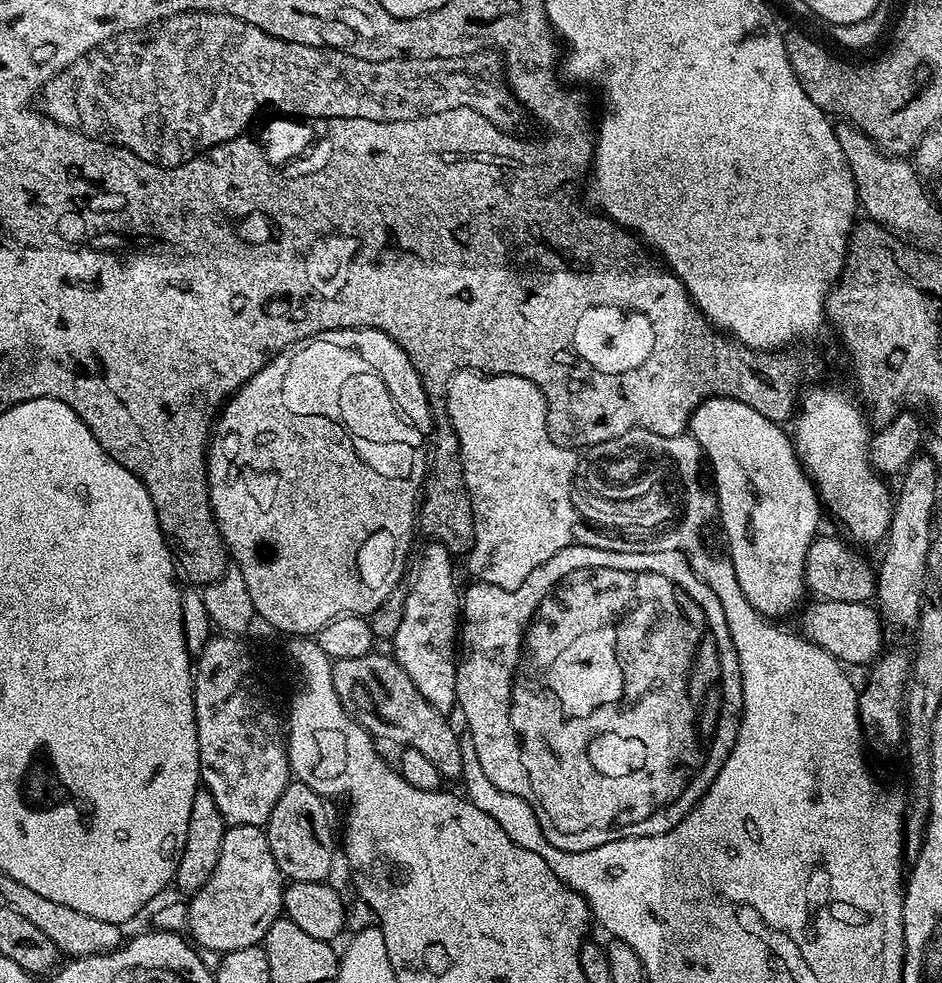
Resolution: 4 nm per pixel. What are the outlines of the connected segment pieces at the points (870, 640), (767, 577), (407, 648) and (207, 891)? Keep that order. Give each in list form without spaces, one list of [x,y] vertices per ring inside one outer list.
[[[819,598],[811,602],[813,604],[808,609],[805,607],[799,613],[799,616],[801,615],[799,631],[805,640],[826,650],[835,660],[839,660],[845,666],[851,666],[851,664],[868,666],[881,655],[885,647],[886,629],[880,619],[879,611],[871,603],[834,602]]]
[[[714,396],[702,401],[695,410],[692,411],[690,421],[690,435],[702,451],[708,455],[708,460],[712,463],[712,476],[716,479],[716,500],[720,503],[720,520],[724,523],[724,532],[728,535],[727,555],[734,566],[734,574],[738,578],[738,586],[742,586],[742,594],[746,594],[746,598],[750,602],[750,606],[754,606],[754,610],[758,610],[766,618],[777,618],[776,616],[788,616],[792,611],[795,613],[801,607],[800,599],[806,596],[804,586],[804,563],[806,562],[806,550],[816,539],[820,524],[820,512],[822,513],[822,505],[819,496],[816,494],[816,485],[808,477],[803,464],[796,457],[796,445],[784,433],[785,429],[779,424],[775,424],[770,418],[762,418],[762,414],[758,414],[758,410],[754,410],[750,406],[746,406],[737,400],[731,400],[725,396]]]
[[[428,542],[424,553],[420,556],[420,565],[416,568],[416,577],[408,584],[405,614],[399,623],[397,633],[390,639],[394,659],[400,663],[402,670],[418,686],[418,694],[430,702],[438,711],[451,713],[451,708],[457,707],[456,702],[456,665],[458,663],[458,629],[462,624],[462,592],[456,589],[456,572],[452,569],[454,557],[446,550],[446,546],[435,542]]]
[[[231,825],[224,833],[218,866],[214,866],[210,882],[206,882],[206,886],[202,886],[202,890],[195,892],[187,901],[187,931],[192,932],[191,939],[200,948],[209,948],[221,954],[260,944],[272,923],[281,919],[285,887],[285,877],[280,875],[278,862],[274,862],[274,854],[270,854],[267,831],[261,826]]]

